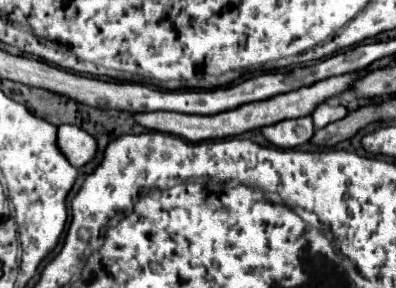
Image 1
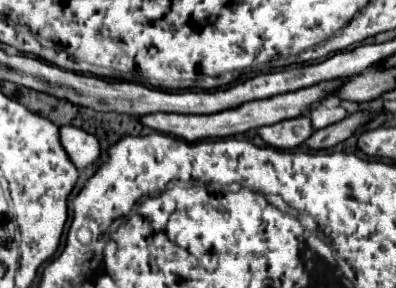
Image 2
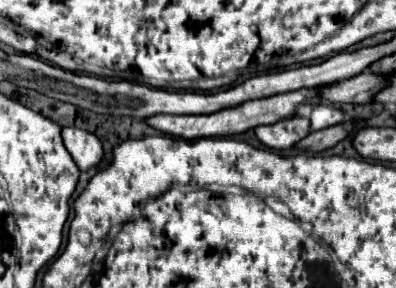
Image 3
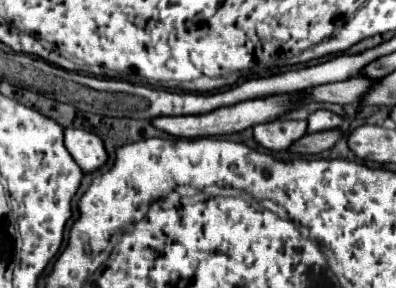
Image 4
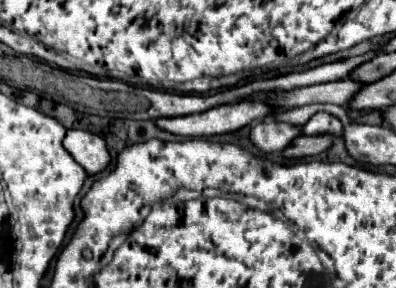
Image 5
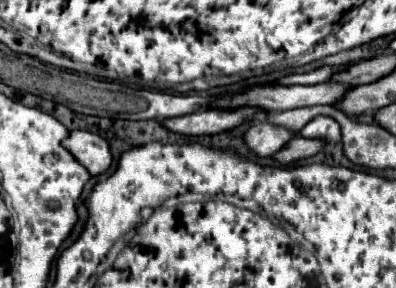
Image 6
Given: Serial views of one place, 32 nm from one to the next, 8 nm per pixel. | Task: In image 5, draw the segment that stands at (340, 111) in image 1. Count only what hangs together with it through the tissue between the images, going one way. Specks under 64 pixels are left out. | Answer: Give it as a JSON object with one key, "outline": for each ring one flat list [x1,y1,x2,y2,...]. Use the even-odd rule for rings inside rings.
{"outline":[[318,112,304,124,306,136,314,136,316,132,336,132,336,136,342,136,342,130,344,130,342,122,328,112]]}

